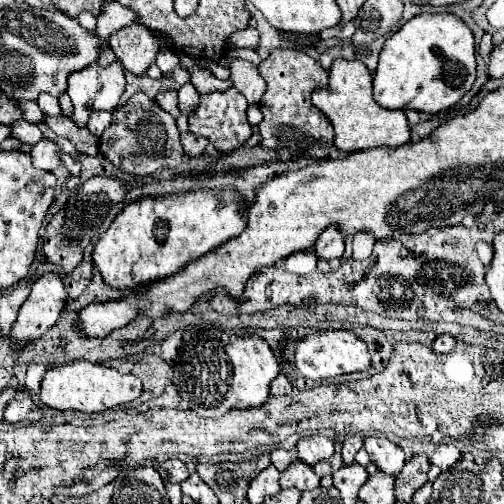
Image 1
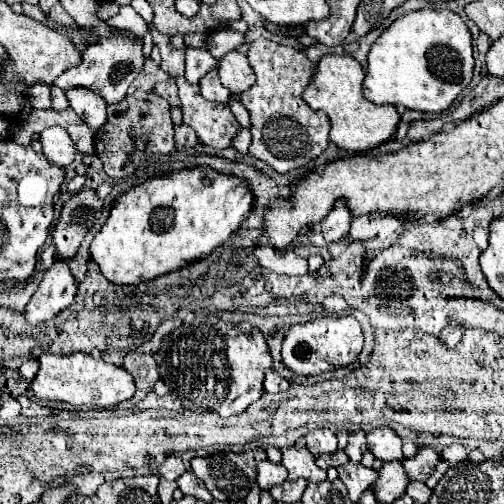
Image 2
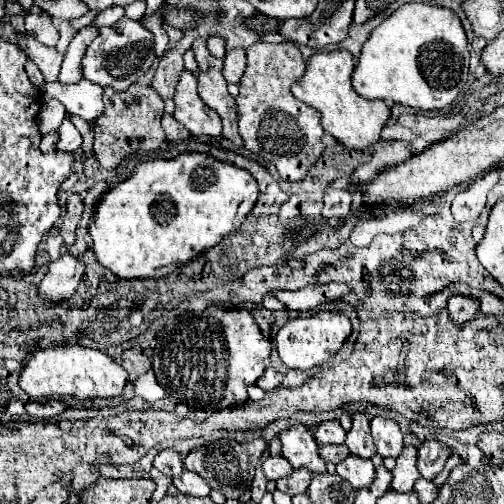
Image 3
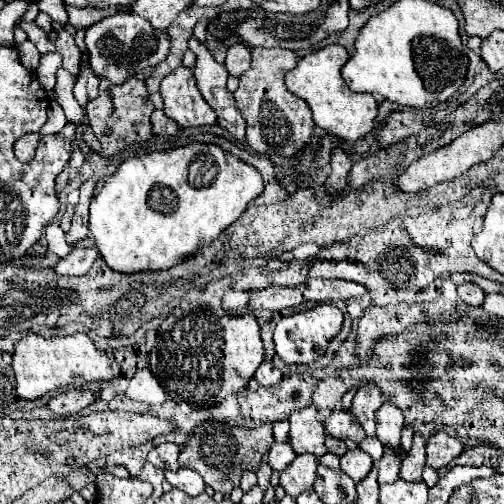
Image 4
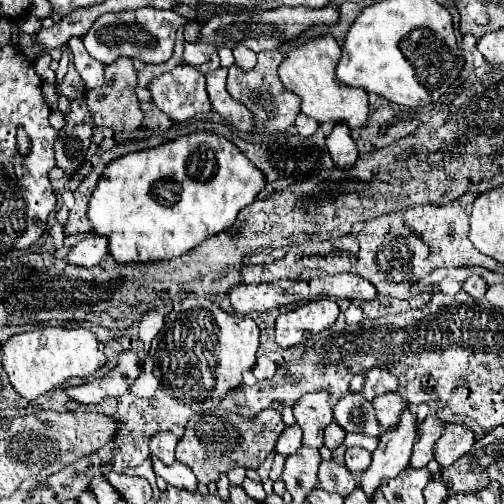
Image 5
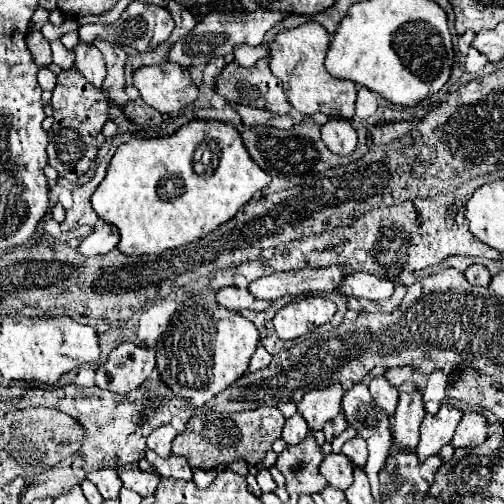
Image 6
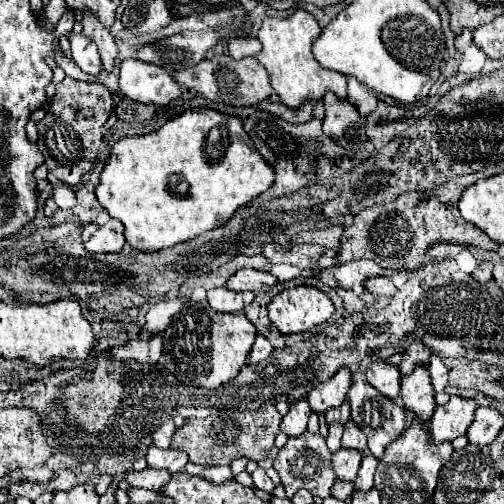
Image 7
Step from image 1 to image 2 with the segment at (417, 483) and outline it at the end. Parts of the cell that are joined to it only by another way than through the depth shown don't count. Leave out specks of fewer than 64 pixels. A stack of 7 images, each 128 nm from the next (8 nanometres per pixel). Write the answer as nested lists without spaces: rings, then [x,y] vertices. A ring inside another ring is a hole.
[[[424,446],[418,450],[418,454],[414,458],[404,460],[404,470],[410,476],[410,480],[426,482],[430,478],[430,474],[434,472],[438,462],[440,462],[440,454],[434,448]]]

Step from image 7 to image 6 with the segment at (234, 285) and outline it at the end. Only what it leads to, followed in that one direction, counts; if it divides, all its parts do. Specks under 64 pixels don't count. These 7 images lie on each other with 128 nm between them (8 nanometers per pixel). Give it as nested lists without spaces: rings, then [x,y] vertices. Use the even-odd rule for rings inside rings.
[[[346,266],[330,268],[302,268],[292,272],[274,272],[248,284],[248,290],[258,300],[276,300],[282,296],[298,296],[310,290],[334,292],[336,284],[344,280]]]

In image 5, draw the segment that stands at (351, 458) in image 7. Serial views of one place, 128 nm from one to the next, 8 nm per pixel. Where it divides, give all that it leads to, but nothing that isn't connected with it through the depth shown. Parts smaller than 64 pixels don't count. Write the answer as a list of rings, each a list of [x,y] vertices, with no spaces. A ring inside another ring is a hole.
[[[324,460],[318,470],[318,486],[326,492],[348,496],[356,488],[356,480],[348,468],[344,468],[344,464],[338,464],[336,460]]]

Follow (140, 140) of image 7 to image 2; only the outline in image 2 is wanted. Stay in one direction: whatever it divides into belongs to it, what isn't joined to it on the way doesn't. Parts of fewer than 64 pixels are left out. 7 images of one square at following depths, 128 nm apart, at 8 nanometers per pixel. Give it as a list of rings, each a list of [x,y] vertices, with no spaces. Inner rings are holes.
[[[204,166],[158,174],[130,188],[128,192],[124,192],[114,200],[108,220],[104,222],[104,226],[90,244],[90,254],[100,266],[102,274],[114,284],[138,284],[154,280],[168,272],[176,272],[186,264],[192,264],[208,256],[214,248],[222,246],[250,216],[252,206],[254,206],[252,190],[238,176],[224,176],[214,168]]]

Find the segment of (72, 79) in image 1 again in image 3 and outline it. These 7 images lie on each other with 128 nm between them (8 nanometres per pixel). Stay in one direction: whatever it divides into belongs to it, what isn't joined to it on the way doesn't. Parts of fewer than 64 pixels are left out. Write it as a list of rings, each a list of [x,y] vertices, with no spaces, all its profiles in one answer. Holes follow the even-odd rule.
[[[124,16],[114,26],[100,28],[100,34],[88,46],[88,52],[82,60],[82,70],[84,70],[84,78],[88,78],[90,82],[100,86],[112,86],[114,90],[124,92],[144,72],[148,72],[154,60],[156,60],[154,36],[140,24],[140,20],[132,20]],[[27,60],[25,64],[25,70],[30,78],[31,82],[37,87],[41,88],[44,85],[44,78],[39,71],[38,67],[31,60]]]

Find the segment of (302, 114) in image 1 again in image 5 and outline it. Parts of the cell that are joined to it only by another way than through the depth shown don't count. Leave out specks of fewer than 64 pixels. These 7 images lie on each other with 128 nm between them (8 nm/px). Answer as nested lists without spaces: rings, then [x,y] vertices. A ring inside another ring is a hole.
[[[278,50],[260,52],[258,64],[252,70],[244,72],[238,66],[230,66],[230,70],[228,70],[230,96],[254,112],[256,124],[264,124],[264,130],[260,130],[260,132],[286,132],[294,124],[296,114],[300,112],[300,98],[296,94],[288,92],[278,78],[276,68],[282,62],[282,58],[284,58],[284,54],[280,54]]]

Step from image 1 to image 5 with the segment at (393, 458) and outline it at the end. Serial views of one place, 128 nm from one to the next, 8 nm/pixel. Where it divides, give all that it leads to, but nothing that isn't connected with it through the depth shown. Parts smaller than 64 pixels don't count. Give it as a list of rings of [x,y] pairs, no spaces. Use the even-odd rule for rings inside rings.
[[[384,392],[372,400],[372,406],[376,410],[380,426],[390,428],[390,426],[398,424],[398,418],[400,418],[406,402],[400,398],[398,392]]]

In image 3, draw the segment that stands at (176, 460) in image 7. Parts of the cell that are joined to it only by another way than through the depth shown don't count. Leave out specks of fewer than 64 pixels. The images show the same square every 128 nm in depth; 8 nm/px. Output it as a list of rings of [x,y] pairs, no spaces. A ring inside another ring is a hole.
[[[184,470],[180,476],[172,478],[172,484],[182,494],[190,494],[190,496],[208,496],[210,494],[210,486],[206,484],[206,480],[190,470]]]

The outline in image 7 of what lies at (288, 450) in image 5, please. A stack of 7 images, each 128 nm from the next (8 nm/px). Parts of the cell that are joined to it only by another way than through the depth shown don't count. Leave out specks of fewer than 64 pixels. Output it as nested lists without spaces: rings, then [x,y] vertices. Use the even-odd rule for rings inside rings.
[[[302,396],[298,402],[294,402],[294,404],[290,406],[288,414],[282,416],[280,430],[282,430],[286,436],[300,436],[300,434],[306,430],[308,416],[310,416],[308,400],[306,400],[306,396]]]

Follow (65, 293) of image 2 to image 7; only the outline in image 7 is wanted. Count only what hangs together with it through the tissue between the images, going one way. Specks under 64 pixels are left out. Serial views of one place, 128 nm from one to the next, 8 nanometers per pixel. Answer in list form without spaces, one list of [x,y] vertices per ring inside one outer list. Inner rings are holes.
[[[108,220],[104,226],[98,228],[96,234],[84,244],[88,252],[120,252],[120,248],[126,244],[124,240],[124,226],[120,220]]]

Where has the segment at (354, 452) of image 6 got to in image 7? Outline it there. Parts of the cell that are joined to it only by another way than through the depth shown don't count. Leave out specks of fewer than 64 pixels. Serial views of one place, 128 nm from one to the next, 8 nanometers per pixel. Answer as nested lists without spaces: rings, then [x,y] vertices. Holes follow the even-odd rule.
[[[352,420],[344,424],[342,446],[344,448],[356,448],[356,450],[362,450],[362,452],[366,450],[366,436],[364,436],[364,432],[356,424],[352,424]]]

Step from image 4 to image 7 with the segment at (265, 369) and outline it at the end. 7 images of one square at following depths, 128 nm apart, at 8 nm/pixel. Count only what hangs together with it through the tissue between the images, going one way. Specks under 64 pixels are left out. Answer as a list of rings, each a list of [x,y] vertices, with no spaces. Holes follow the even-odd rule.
[[[258,334],[256,340],[254,340],[254,346],[252,346],[252,350],[250,350],[250,362],[256,364],[256,362],[264,360],[270,352],[272,352],[272,344],[270,344],[264,336]]]

